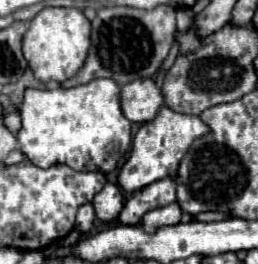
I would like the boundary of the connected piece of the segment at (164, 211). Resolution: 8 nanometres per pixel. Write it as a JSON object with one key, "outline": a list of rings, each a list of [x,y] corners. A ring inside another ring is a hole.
{"outline":[[[169,204],[163,208],[155,208],[151,212],[147,212],[141,220],[141,226],[145,232],[157,232],[161,226],[169,226],[169,224],[179,224],[181,222],[181,210],[179,204]]]}

